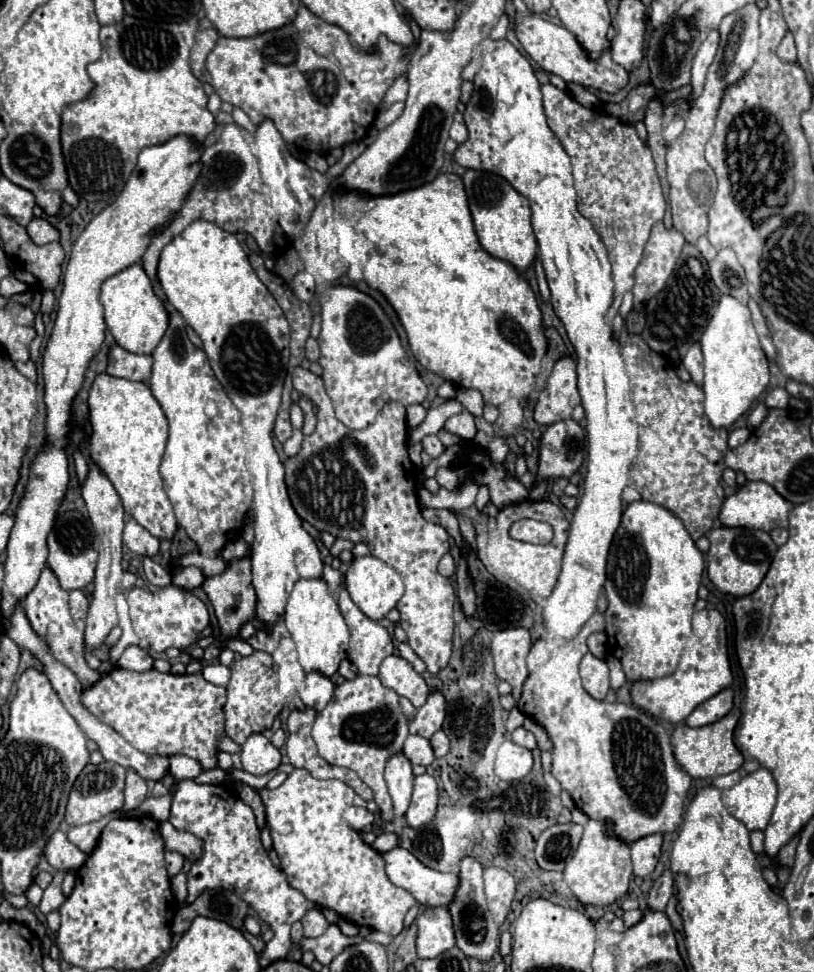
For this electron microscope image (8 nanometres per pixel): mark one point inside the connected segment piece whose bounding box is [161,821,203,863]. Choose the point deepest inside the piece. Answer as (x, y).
(191, 847)

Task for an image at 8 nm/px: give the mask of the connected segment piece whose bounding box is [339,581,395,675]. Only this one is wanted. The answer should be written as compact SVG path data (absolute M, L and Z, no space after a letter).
M345 581L339 591L339 607L351 633L347 657L357 665L361 675L375 675L385 657L393 655L395 643L387 629L369 619L349 597Z

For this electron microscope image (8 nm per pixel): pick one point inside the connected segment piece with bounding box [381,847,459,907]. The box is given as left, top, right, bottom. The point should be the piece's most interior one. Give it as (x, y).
(431, 888)

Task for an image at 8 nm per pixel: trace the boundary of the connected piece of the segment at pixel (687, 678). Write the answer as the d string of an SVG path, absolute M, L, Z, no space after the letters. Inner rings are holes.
M703 609L693 615L693 641L685 647L679 669L671 677L633 683L631 697L637 707L649 711L653 717L665 719L669 723L683 723L697 705L717 695L731 683L733 683L733 675L727 655L725 619L717 609L713 611Z

